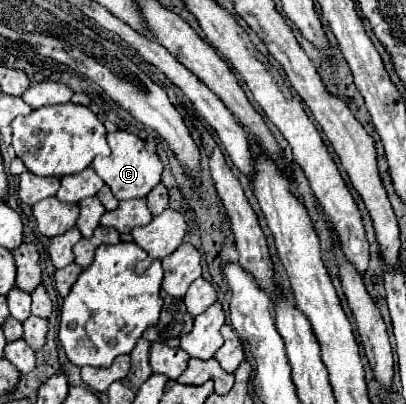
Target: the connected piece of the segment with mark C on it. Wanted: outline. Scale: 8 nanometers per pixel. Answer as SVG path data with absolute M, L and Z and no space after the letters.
M116 131L108 135L108 145L112 149L112 155L108 157L96 157L92 161L94 171L104 179L104 183L112 189L114 197L124 201L124 199L136 199L136 197L146 197L158 183L162 175L162 161L158 159L156 151L146 149L146 143L128 131Z

